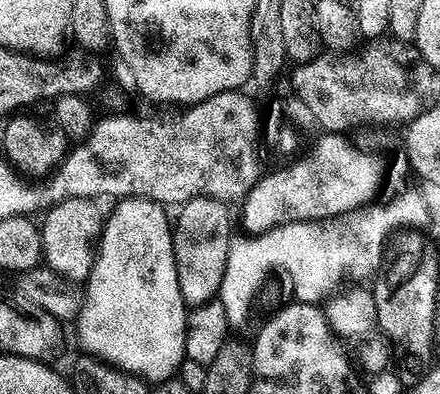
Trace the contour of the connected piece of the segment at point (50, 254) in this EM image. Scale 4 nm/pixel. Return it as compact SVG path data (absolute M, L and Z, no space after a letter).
M65 198L58 204L51 204L45 210L46 218L40 221L45 264L71 283L85 282L94 266L94 254L104 224L104 213L98 210L98 204L91 198Z

